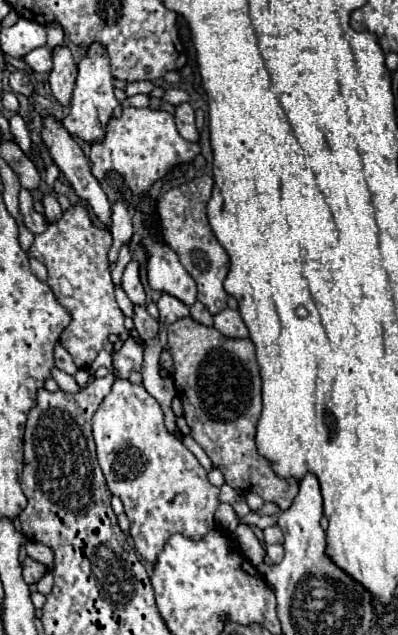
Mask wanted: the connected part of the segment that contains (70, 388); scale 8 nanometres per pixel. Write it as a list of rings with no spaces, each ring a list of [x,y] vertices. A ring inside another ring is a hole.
[[[52,367],[52,379],[58,383],[58,387],[62,389],[62,391],[68,391],[68,393],[76,393],[80,387],[78,387],[78,383],[74,381],[74,377],[72,375],[68,375],[68,373],[64,373],[64,371],[60,371],[58,367]]]

